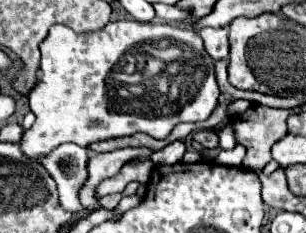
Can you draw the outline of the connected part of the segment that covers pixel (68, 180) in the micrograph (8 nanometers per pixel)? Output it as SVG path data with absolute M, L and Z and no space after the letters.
M65 143L53 149L47 157L41 157L39 163L45 165L53 181L59 189L59 201L63 203L63 209L71 213L79 213L83 217L83 205L79 203L79 191L83 183L87 181L87 161L89 153L85 147L79 147L75 143Z

